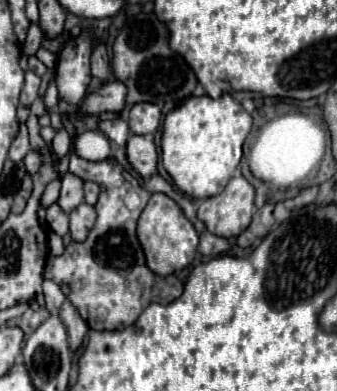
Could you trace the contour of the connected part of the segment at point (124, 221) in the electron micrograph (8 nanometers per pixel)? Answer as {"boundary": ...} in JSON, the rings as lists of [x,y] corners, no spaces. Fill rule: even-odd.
{"boundary":[[[71,147],[69,171],[83,181],[95,181],[101,187],[97,209],[97,221],[89,237],[83,243],[67,245],[61,257],[49,257],[45,265],[45,277],[55,283],[69,283],[69,299],[77,307],[79,315],[85,319],[89,329],[109,329],[121,331],[137,321],[143,309],[157,299],[157,303],[167,305],[183,293],[183,283],[175,275],[157,277],[145,263],[143,249],[137,239],[137,219],[149,201],[149,191],[135,183],[135,187],[125,181],[123,167],[111,157],[99,163],[79,159]],[[131,195],[137,195],[137,205],[131,205]]]}

